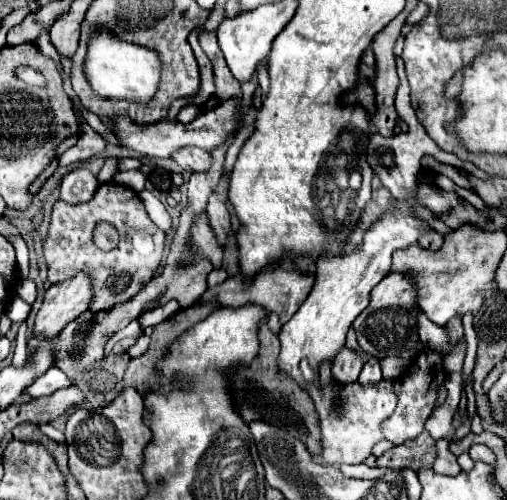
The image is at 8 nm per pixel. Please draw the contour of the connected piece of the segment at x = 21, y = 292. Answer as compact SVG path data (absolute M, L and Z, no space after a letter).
M18 283L16 285L16 295L32 305L34 299L36 299L36 285L34 283Z

